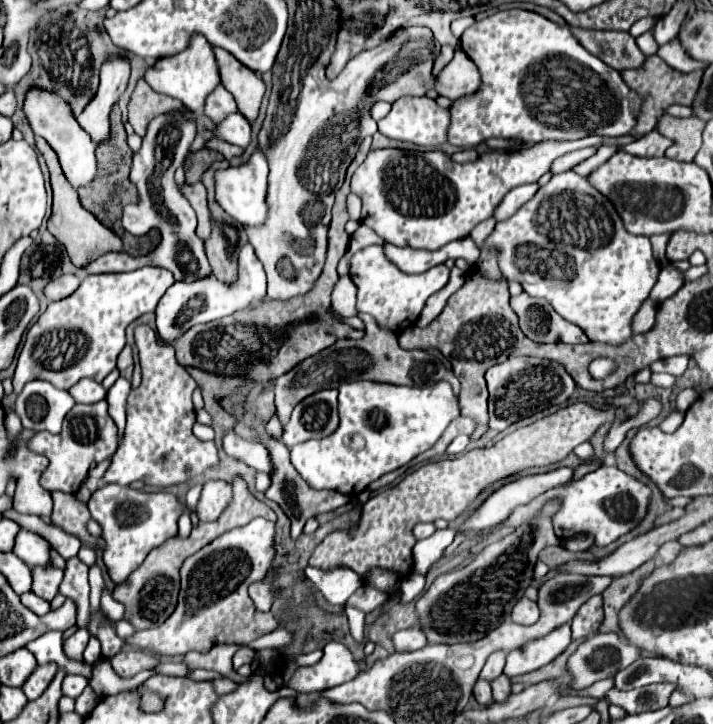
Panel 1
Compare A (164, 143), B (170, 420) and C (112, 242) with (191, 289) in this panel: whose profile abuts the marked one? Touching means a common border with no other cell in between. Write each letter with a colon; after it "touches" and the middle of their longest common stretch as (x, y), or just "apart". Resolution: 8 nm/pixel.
A: touches (194, 279)
B: touches (161, 338)
C: apart

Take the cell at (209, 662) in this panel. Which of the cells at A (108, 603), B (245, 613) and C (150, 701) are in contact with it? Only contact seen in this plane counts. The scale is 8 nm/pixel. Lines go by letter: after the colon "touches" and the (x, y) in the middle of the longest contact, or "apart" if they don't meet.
A: apart
B: touches (211, 647)
C: apart

